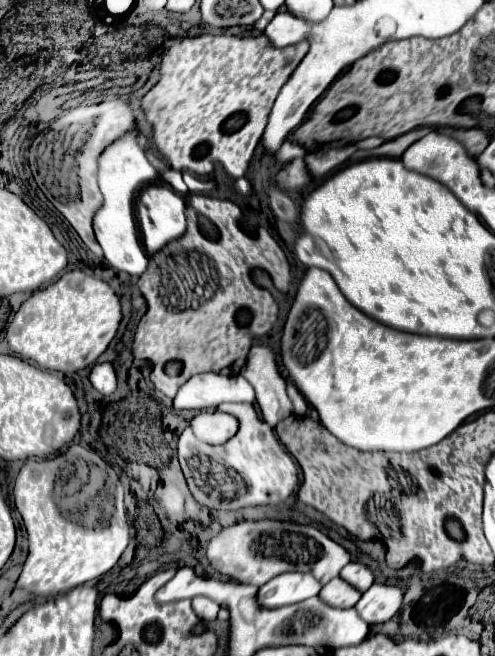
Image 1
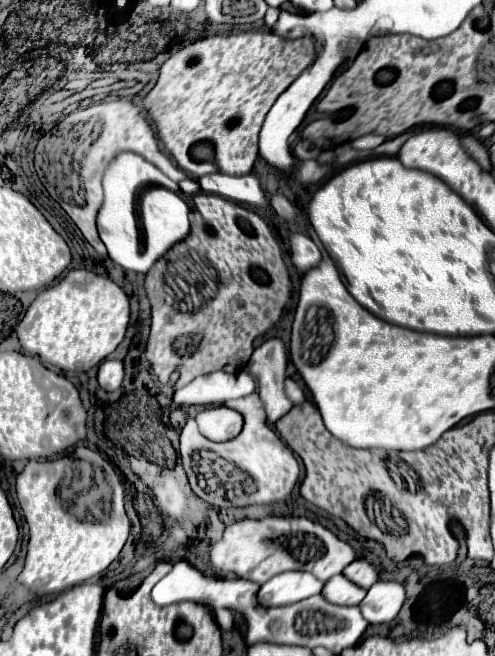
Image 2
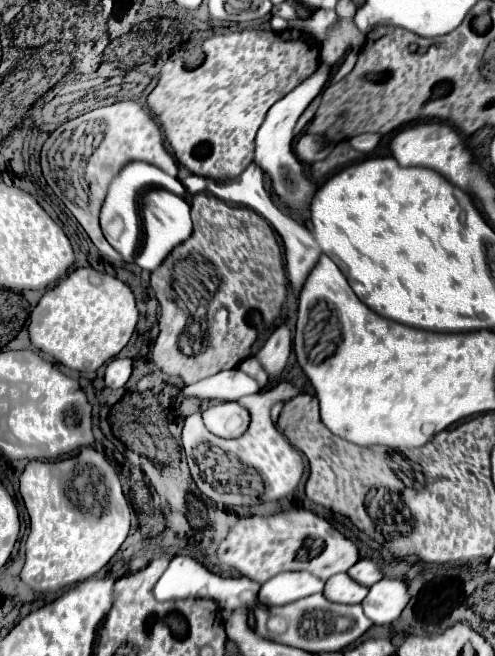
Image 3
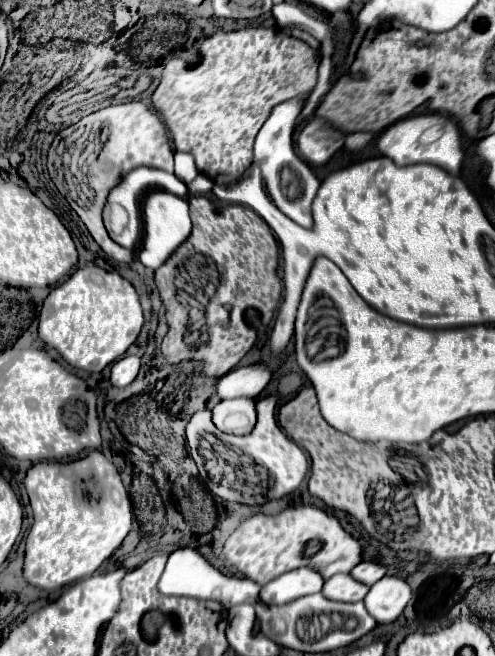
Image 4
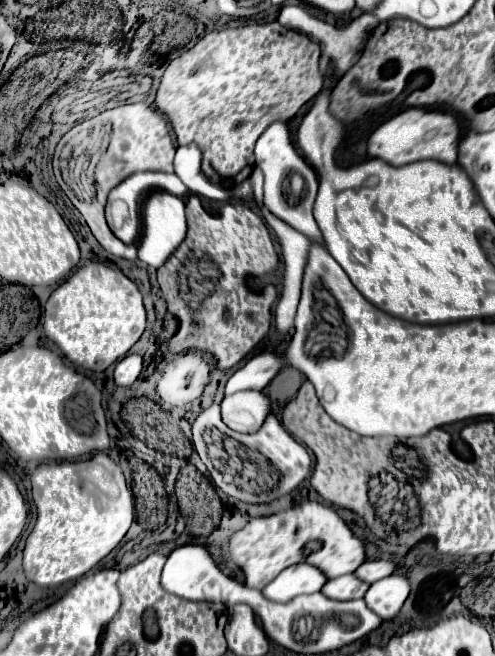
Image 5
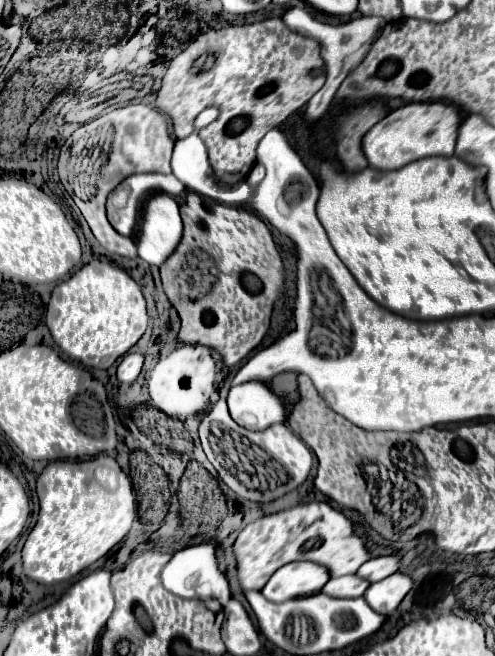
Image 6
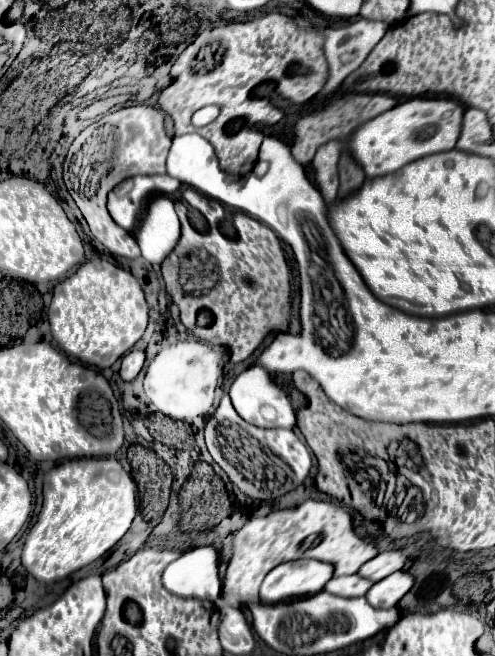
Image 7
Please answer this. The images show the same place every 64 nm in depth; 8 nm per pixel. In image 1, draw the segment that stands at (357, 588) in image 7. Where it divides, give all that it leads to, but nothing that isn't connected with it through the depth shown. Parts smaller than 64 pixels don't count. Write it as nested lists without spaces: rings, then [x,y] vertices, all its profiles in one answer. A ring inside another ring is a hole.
[[[340,576],[332,578],[322,590],[320,590],[320,598],[334,608],[352,608],[356,606],[356,602],[362,598],[362,592],[358,592],[354,586],[350,586],[346,580],[342,580]]]

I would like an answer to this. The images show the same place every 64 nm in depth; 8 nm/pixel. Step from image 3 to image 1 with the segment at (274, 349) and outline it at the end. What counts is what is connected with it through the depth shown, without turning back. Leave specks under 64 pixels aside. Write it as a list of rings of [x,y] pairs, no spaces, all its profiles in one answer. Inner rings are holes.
[[[252,346],[242,374],[256,390],[256,402],[262,418],[274,428],[282,418],[290,416],[292,402],[286,394],[286,380],[280,374],[278,352],[270,346]]]

